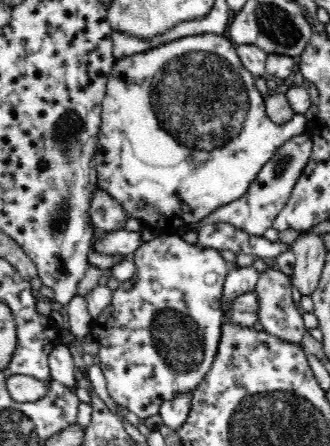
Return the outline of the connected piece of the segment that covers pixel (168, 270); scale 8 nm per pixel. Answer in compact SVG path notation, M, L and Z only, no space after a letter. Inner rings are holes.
M181 235L158 237L143 242L140 247L131 254L131 260L136 264L136 275L130 281L122 281L117 289L113 291L112 299L108 308L105 309L93 324L94 327L90 334L100 348L100 364L96 371L96 377L99 385L106 389L111 399L118 406L124 406L126 409L135 413L139 418L146 419L159 413L161 405L176 395L184 395L184 393L193 393L196 391L200 382L210 372L212 363L216 359L220 337L222 337L222 325L224 323L224 313L221 309L221 301L223 300L224 279L228 273L226 261L222 258L220 251L211 251L209 248L197 247L183 240Z

